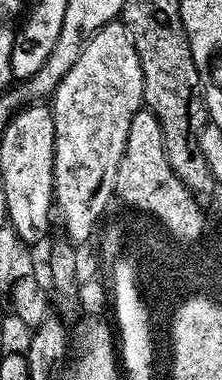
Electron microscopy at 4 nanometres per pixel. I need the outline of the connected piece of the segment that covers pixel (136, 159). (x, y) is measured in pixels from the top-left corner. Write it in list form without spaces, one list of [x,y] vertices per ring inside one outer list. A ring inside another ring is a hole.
[[[142,109],[131,117],[131,130],[127,133],[127,145],[117,170],[118,200],[122,199],[129,207],[142,211],[145,215],[154,215],[171,234],[181,243],[189,245],[205,231],[205,215],[201,212],[198,196],[193,195],[175,177],[171,165],[167,161],[167,153],[163,145],[163,133],[159,129],[156,115],[148,109]]]

